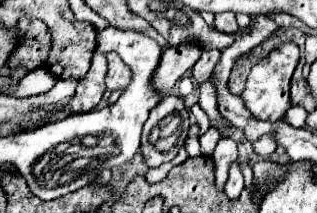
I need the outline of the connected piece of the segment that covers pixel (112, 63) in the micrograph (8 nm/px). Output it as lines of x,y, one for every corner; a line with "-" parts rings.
108,53
108,75
106,75
106,87
108,91
126,89
132,81
130,67
120,59
118,53

